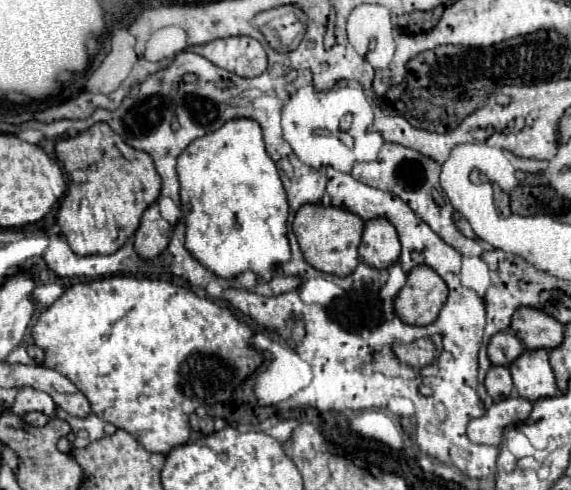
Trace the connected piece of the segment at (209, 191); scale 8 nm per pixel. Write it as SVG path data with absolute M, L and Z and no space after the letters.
M235 118L227 124L223 124L219 130L203 136L203 138L197 138L195 142L191 142L191 146L187 146L187 150L183 150L183 154L179 156L179 162L177 162L177 174L179 174L179 182L181 182L181 210L183 210L183 220L185 220L185 248L191 252L191 256L201 264L205 266L207 270L211 270L215 276L219 278L235 278L247 270L255 272L261 280L271 280L275 270L287 262L291 258L291 250L289 250L289 240L287 240L287 212L289 212L289 206L287 206L287 198L285 198L285 190L283 190L283 184L281 184L281 178L279 178L279 172L277 172L277 166L275 162L269 158L269 154L265 152L265 144L263 144L263 136L261 136L261 128L255 120L249 120L249 118Z

